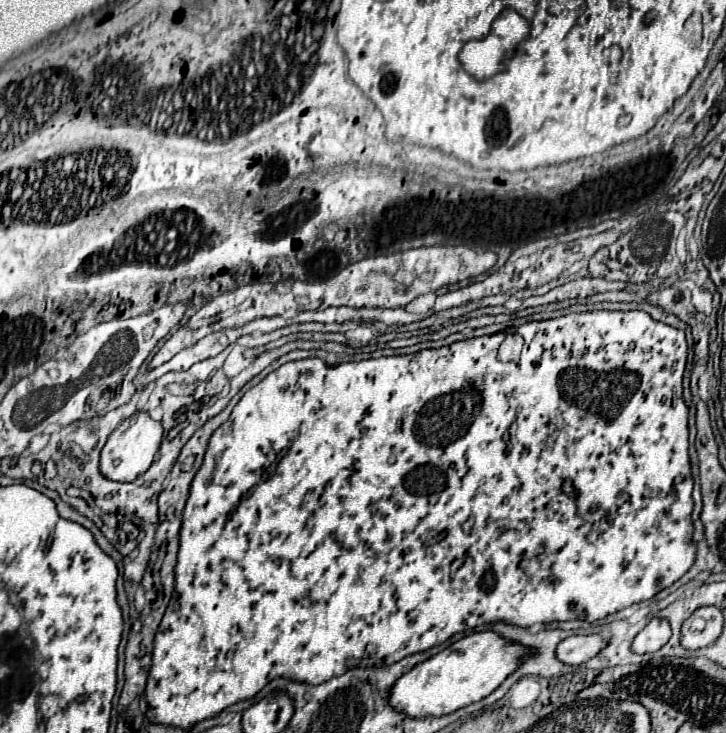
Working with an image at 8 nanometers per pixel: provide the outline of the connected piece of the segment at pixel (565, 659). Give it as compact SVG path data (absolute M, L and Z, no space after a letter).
M573 635L561 641L555 653L557 653L557 659L565 665L581 665L593 659L605 645L607 641L601 635Z

